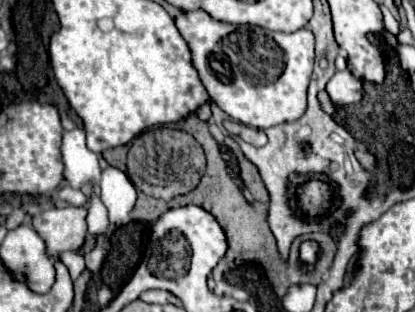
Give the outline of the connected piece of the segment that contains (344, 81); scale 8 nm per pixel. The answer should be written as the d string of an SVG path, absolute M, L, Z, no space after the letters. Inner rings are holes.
M338 71L326 85L330 99L338 105L358 103L362 99L362 83L350 71Z

